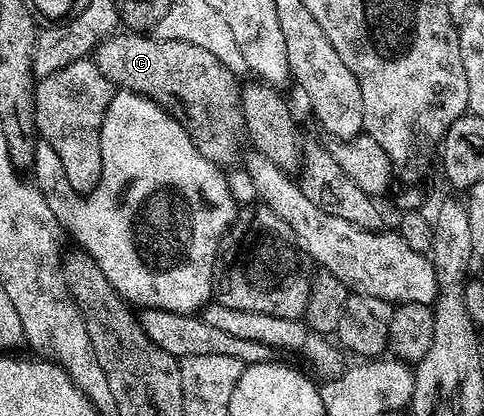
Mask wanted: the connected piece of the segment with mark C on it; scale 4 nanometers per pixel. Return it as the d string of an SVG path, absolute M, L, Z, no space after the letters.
M114 32L95 49L97 67L114 87L143 94L158 104L185 110L183 125L199 152L216 159L217 146L233 138L233 130L241 130L242 81L228 66L196 44L179 39L158 38L145 32Z

